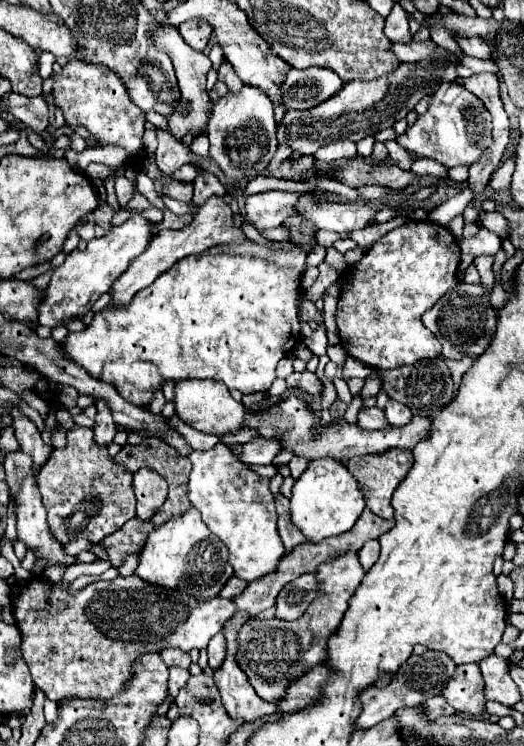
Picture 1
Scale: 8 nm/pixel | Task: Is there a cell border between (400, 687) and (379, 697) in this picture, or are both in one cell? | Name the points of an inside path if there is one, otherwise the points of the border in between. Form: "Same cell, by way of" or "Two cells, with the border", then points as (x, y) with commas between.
Same cell, by way of (389, 689)

